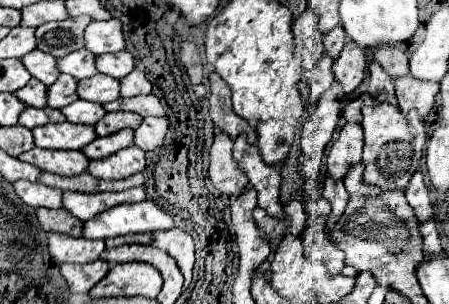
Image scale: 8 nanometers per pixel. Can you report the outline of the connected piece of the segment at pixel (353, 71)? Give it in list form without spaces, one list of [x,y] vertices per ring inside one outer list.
[[[352,39],[346,41],[344,49],[340,51],[338,59],[334,61],[334,77],[338,83],[342,83],[344,95],[352,93],[362,83],[364,69],[366,69],[364,49],[358,47]]]

